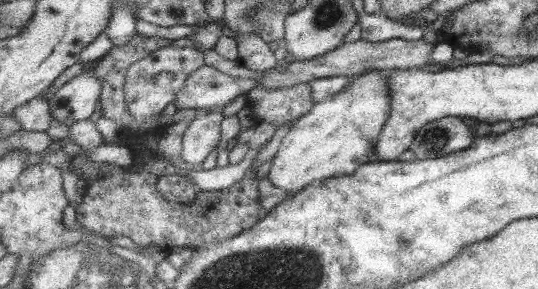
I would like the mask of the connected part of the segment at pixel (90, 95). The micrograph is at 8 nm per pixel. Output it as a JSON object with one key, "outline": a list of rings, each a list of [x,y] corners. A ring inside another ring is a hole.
{"outline":[[[95,65],[84,66],[82,74],[68,81],[51,98],[52,119],[60,119],[71,127],[96,112],[101,96],[102,82],[96,76]]]}

